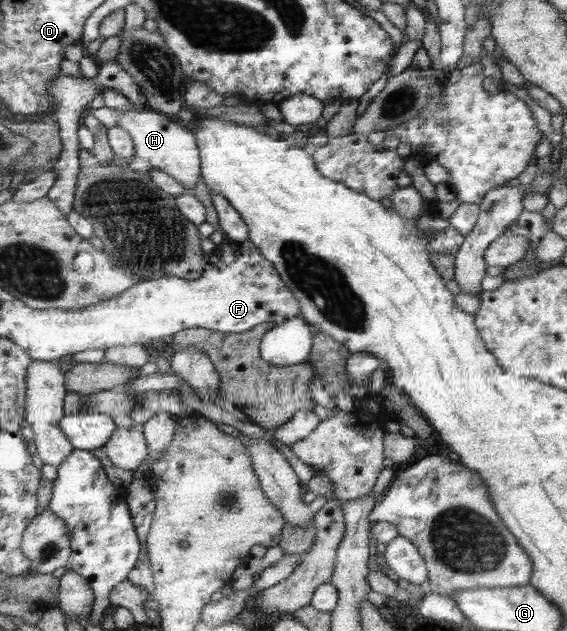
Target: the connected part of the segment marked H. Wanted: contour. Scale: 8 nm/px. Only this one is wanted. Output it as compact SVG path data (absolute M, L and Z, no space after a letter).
M105 105L92 111L109 128L123 128L134 140L134 154L145 166L152 166L166 172L183 185L187 191L197 186L202 176L201 151L198 149L197 137L186 127L176 123L163 113L146 108L143 111L131 110L127 113L117 111Z

